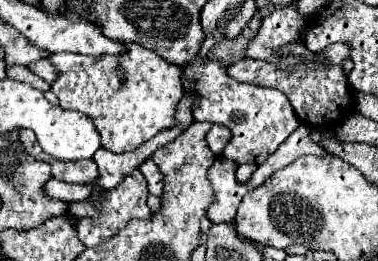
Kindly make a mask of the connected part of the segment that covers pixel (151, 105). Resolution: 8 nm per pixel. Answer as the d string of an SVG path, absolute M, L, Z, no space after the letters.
M122 42L122 54L104 54L100 58L74 54L74 52L56 52L48 60L56 68L56 80L52 82L52 92L58 96L64 110L80 110L94 120L96 130L102 136L102 146L112 152L130 152L150 140L164 128L174 126L174 110L182 98L182 68L168 64L156 52L146 50L134 42Z

